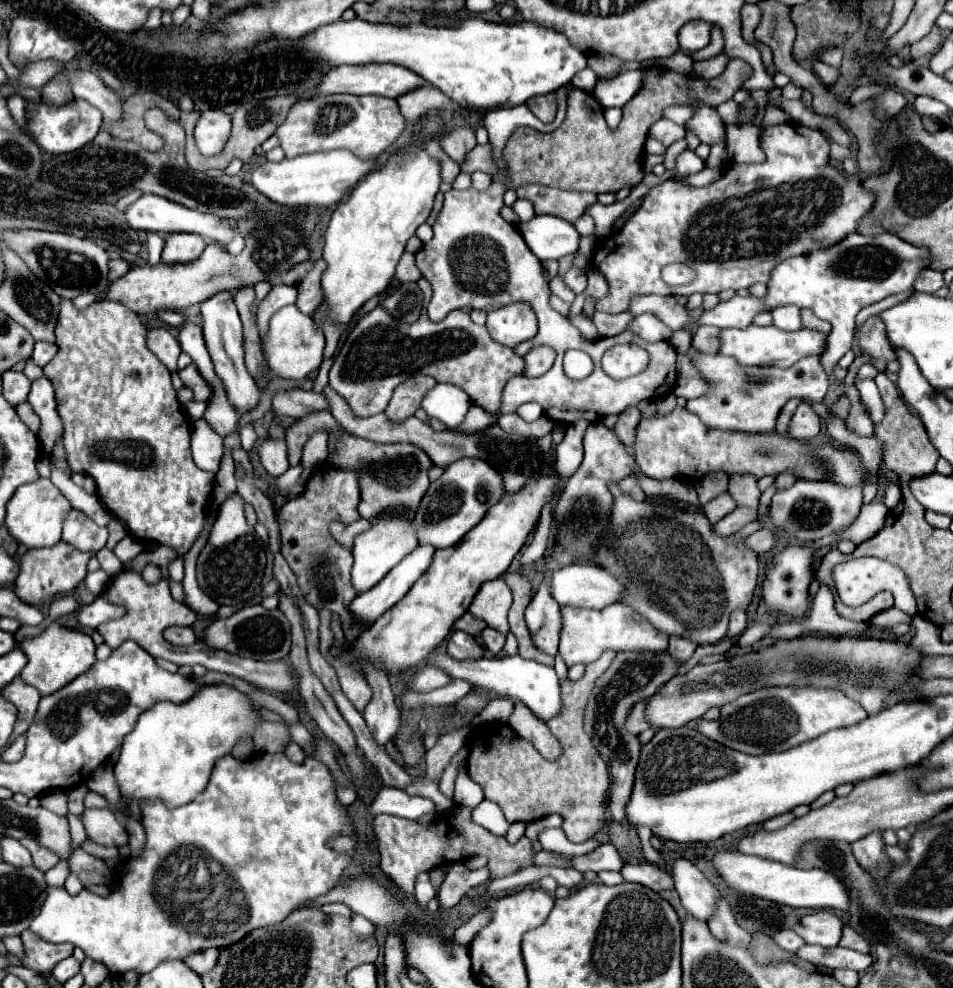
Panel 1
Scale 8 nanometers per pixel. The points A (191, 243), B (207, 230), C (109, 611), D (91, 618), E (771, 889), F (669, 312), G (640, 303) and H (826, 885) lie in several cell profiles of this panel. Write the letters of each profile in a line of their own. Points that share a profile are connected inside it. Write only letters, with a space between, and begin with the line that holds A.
A
B
C D
E H
F G

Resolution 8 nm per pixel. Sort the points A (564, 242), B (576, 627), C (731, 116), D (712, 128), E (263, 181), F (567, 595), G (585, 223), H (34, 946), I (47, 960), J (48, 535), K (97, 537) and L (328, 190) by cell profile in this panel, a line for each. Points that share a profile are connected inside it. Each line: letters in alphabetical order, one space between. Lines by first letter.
A
B
C
D
E L
F
G
H I
J
K

